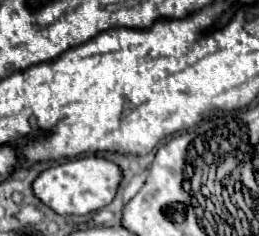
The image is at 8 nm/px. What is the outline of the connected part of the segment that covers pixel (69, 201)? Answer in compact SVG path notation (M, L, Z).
M86 155L68 163L44 169L32 183L32 193L54 213L64 217L82 217L110 205L122 183L122 169L100 155Z

